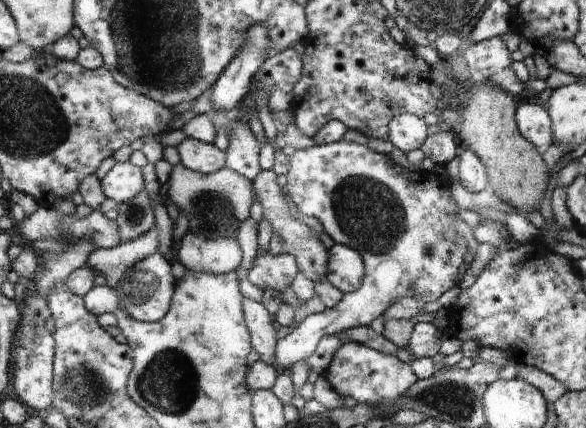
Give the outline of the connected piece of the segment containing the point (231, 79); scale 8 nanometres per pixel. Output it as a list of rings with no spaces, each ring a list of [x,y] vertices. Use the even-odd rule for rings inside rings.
[[[263,24],[251,31],[247,46],[237,53],[230,65],[215,83],[210,97],[212,109],[235,111],[240,99],[249,93],[253,76],[268,58],[270,37],[268,27]]]

